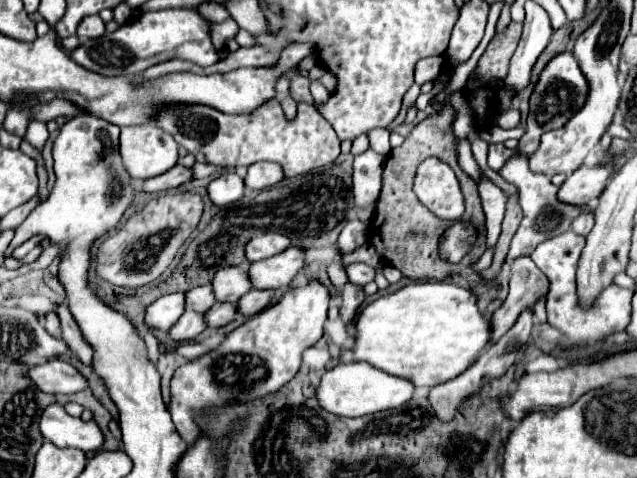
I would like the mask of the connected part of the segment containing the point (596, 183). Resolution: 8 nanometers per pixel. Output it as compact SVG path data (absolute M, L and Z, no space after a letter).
M582 166L564 180L564 184L558 190L558 200L572 206L584 206L588 204L588 200L598 198L608 176L610 170L606 166L594 166L594 168Z

